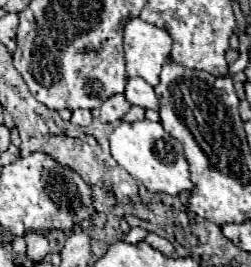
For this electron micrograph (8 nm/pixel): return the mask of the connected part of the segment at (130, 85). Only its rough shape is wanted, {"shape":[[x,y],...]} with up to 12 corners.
{"shape":[[127,78],[125,98],[133,106],[159,108],[143,78]]}

